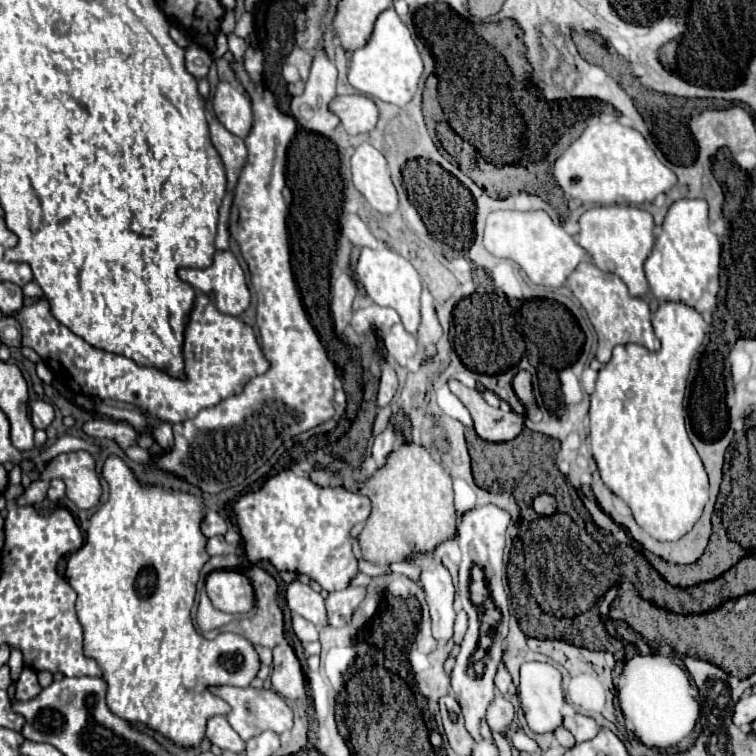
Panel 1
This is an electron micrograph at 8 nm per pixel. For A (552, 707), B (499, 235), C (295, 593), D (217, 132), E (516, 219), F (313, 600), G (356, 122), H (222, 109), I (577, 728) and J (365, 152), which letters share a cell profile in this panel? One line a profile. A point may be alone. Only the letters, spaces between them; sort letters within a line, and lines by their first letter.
A
B E
C F
D
G
H
I
J

